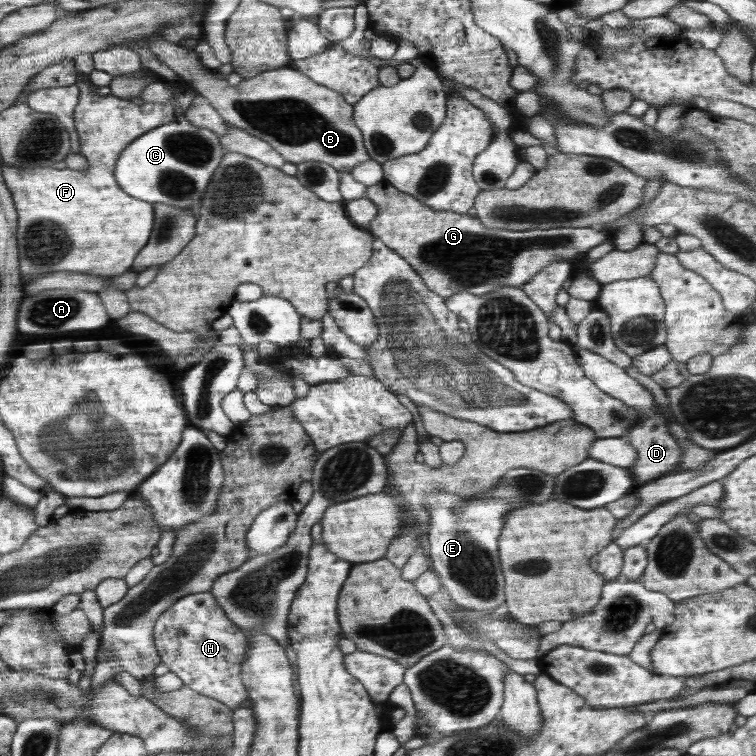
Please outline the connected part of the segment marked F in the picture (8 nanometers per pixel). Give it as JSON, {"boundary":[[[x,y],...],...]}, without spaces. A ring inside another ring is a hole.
{"boundary":[[[76,78],[80,89],[80,100],[74,110],[76,134],[80,140],[80,154],[86,157],[90,167],[86,170],[53,167],[34,169],[22,168],[2,163],[6,188],[10,191],[14,209],[17,213],[17,247],[19,252],[19,270],[23,284],[45,277],[48,274],[85,273],[90,276],[117,277],[129,271],[136,255],[148,243],[154,225],[154,206],[130,197],[120,188],[114,178],[114,166],[122,150],[142,134],[173,121],[178,110],[185,113],[199,92],[190,83],[167,82],[172,90],[172,101],[168,103],[134,104],[130,99],[118,98],[112,94],[101,96],[90,80]]]}

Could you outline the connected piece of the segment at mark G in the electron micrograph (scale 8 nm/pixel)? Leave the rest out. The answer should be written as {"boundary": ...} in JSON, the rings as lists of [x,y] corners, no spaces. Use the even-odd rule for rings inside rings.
{"boundary":[[[388,182],[367,186],[365,197],[377,209],[376,217],[369,222],[368,232],[406,260],[426,287],[444,300],[463,290],[484,295],[503,286],[522,288],[551,262],[571,262],[612,239],[612,233],[600,227],[524,231],[488,229],[469,215],[433,212]]]}

